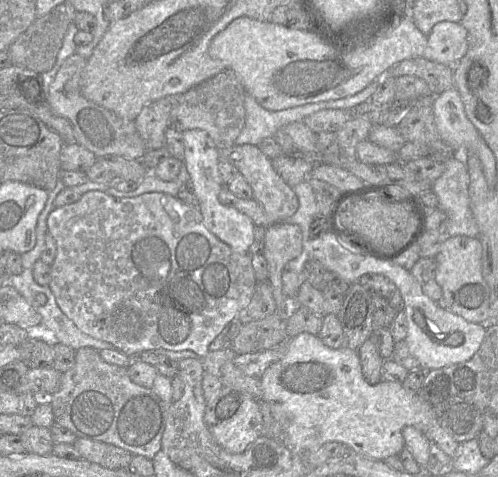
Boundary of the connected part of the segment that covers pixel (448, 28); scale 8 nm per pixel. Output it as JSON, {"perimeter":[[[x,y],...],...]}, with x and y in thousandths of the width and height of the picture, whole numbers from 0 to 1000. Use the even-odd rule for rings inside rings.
{"perimeter":[[[888,44],[869,57],[859,75],[849,119],[863,128],[910,138],[930,122],[940,101],[942,73],[936,59],[924,48]]]}

